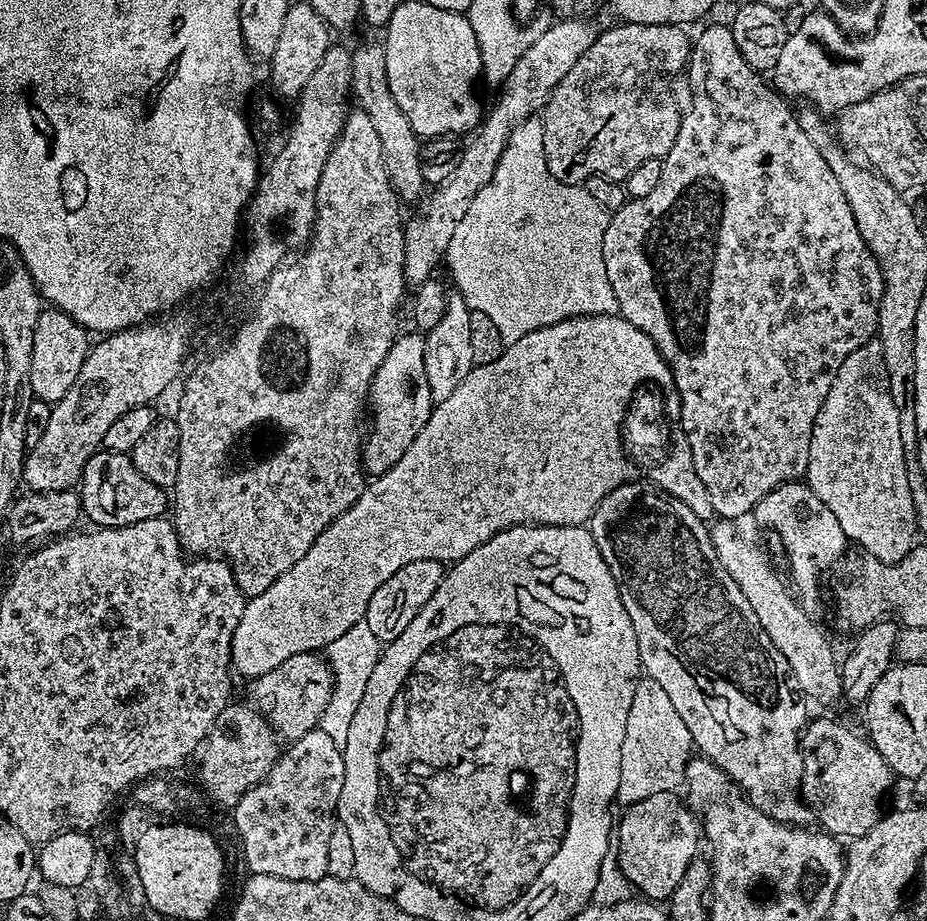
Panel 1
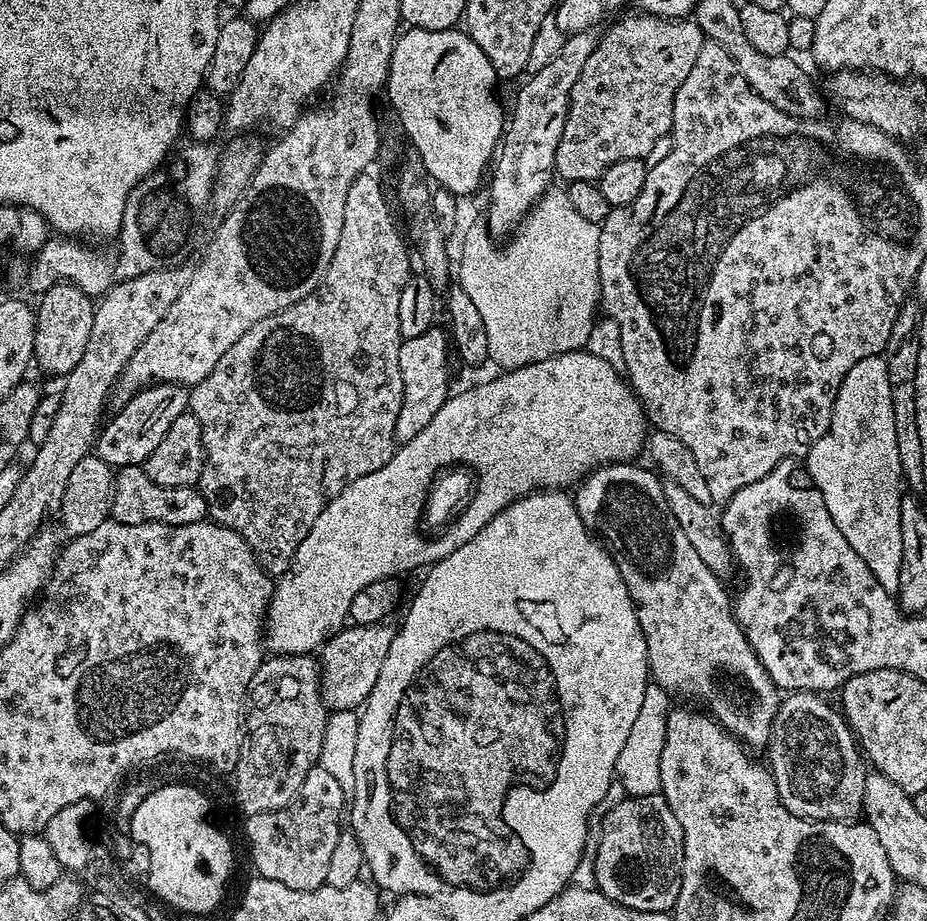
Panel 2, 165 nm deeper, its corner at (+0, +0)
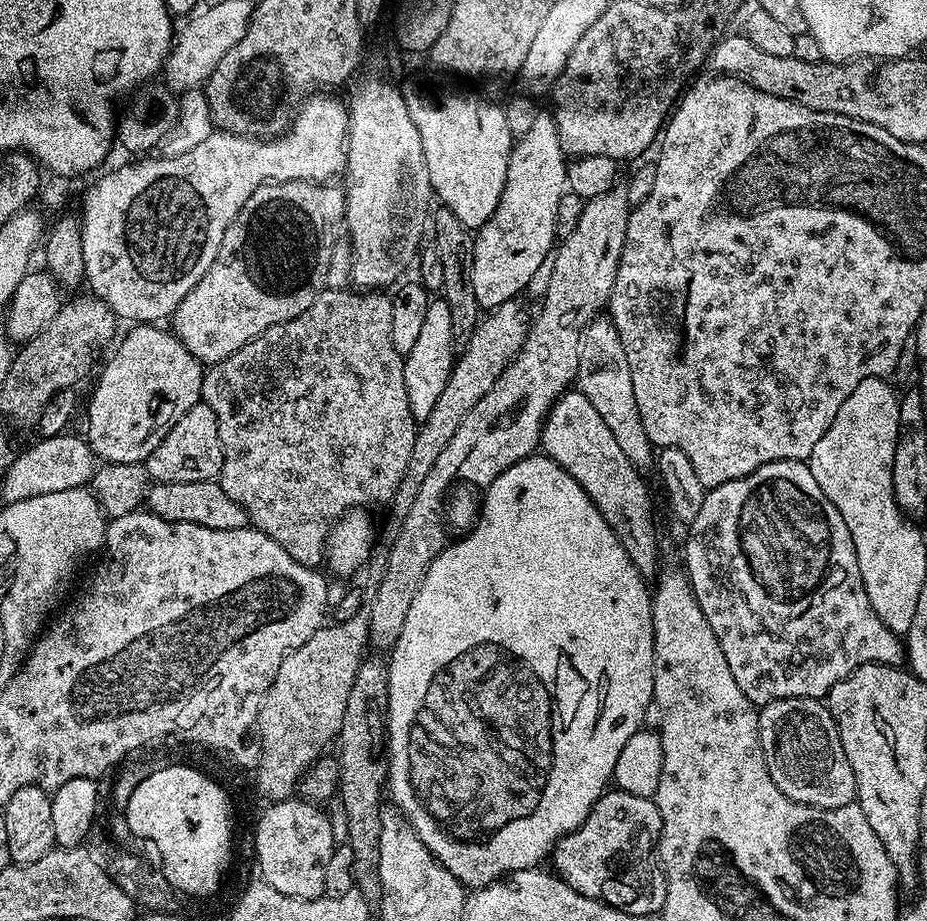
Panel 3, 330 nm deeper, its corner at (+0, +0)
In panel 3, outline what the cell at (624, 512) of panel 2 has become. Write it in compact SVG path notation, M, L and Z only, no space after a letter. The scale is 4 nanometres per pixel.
M578 390L565 392L544 419L540 443L543 455L562 466L562 470L586 490L602 518L606 518L610 530L618 534L618 542L622 542L626 554L630 554L630 562L634 562L644 577L651 577L658 568L656 559L660 556L660 544L656 541L656 512L652 509L648 484L640 477L643 476L641 469L635 468L630 458L622 454L614 434L610 434L590 398Z

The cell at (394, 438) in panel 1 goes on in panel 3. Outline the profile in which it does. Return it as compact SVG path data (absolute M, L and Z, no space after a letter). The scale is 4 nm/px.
M442 298L433 299L426 310L426 319L422 322L422 330L414 341L414 347L403 357L406 398L410 398L410 410L418 422L430 418L430 410L434 410L442 390L446 390L446 382L450 382L457 355L458 345L450 319L450 306Z

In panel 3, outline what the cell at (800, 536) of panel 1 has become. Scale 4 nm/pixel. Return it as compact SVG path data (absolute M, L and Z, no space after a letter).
M775 460L754 470L749 476L705 491L702 506L687 528L688 541L684 544L682 564L692 584L692 593L696 595L698 606L702 606L702 614L706 614L706 622L710 622L710 630L714 630L714 638L718 638L718 646L722 646L722 654L726 654L726 663L730 665L730 674L734 674L734 682L738 682L742 694L746 694L752 704L763 706L786 698L819 700L827 697L828 691L842 682L842 678L858 670L858 666L896 666L905 659L906 648L901 637L888 629L878 614L874 614L874 606L870 606L870 598L866 598L866 586L862 586L862 574L858 570L858 558L854 554L854 542L850 538L850 530L846 530L846 522L842 522L842 514L838 514L834 502L822 494L822 486L814 482L814 474L810 474L807 463L799 460Z

